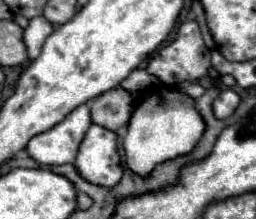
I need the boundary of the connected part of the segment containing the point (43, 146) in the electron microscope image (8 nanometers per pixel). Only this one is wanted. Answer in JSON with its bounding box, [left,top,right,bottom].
[24,104,92,166]

